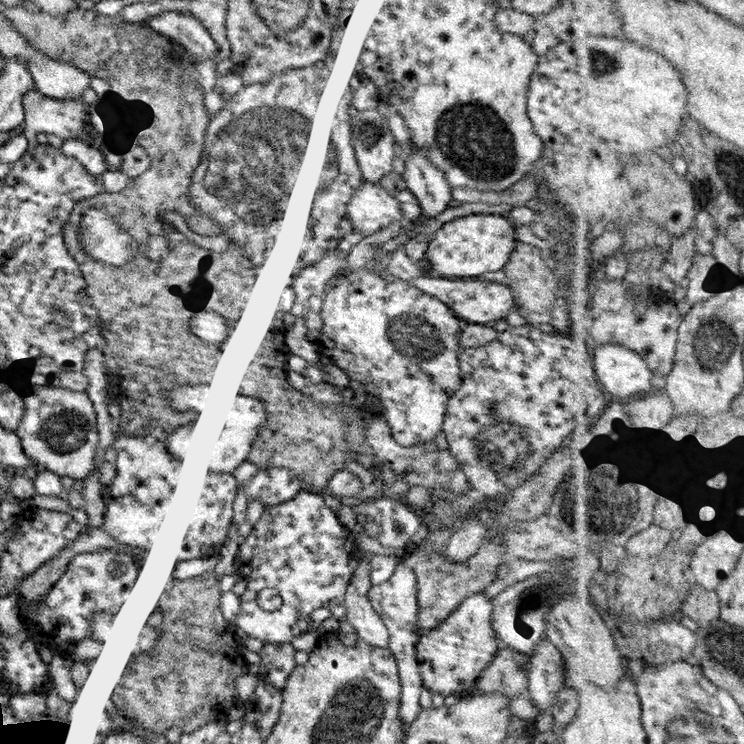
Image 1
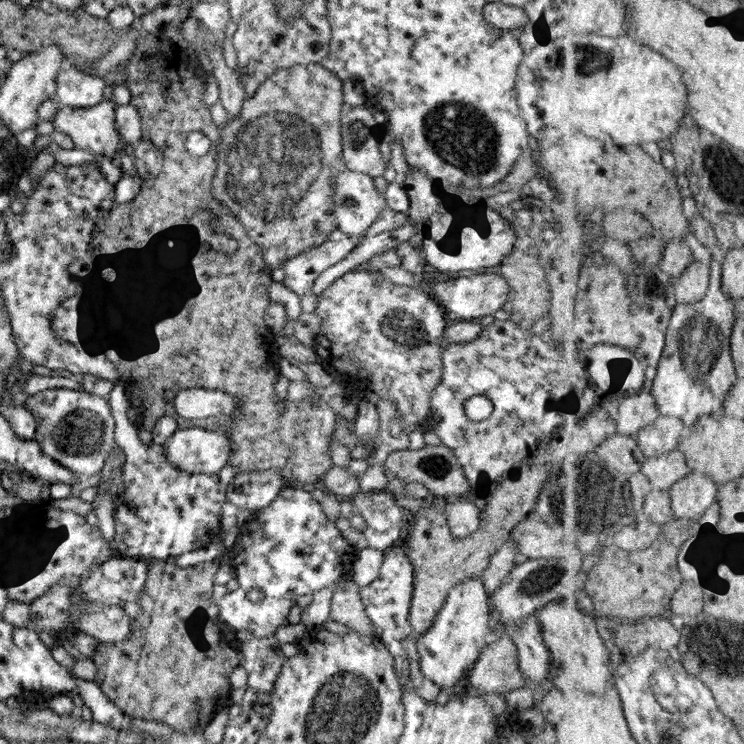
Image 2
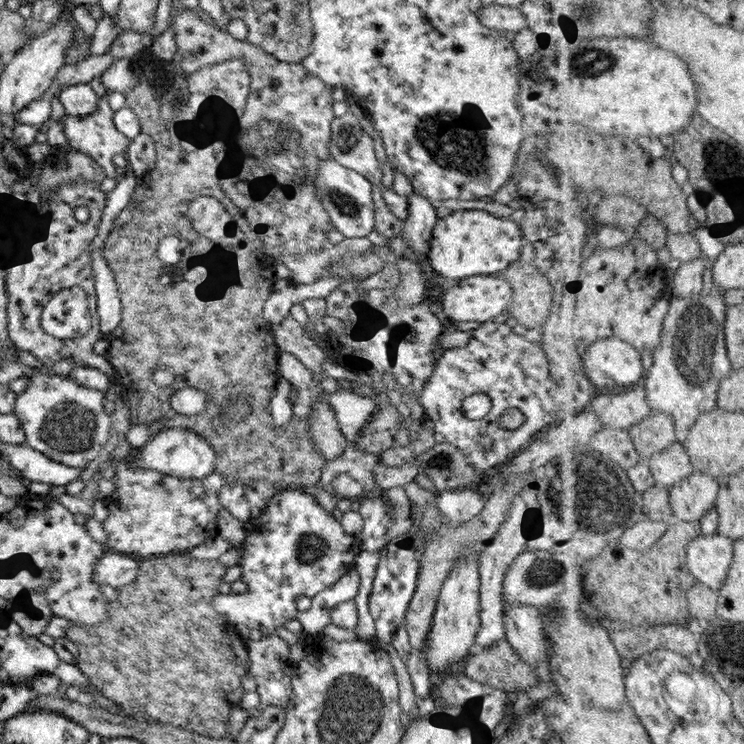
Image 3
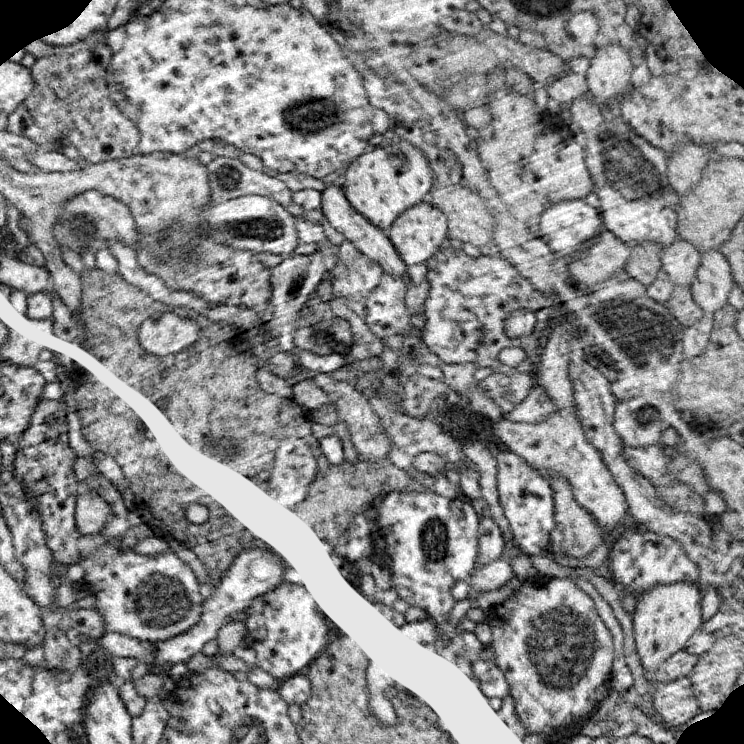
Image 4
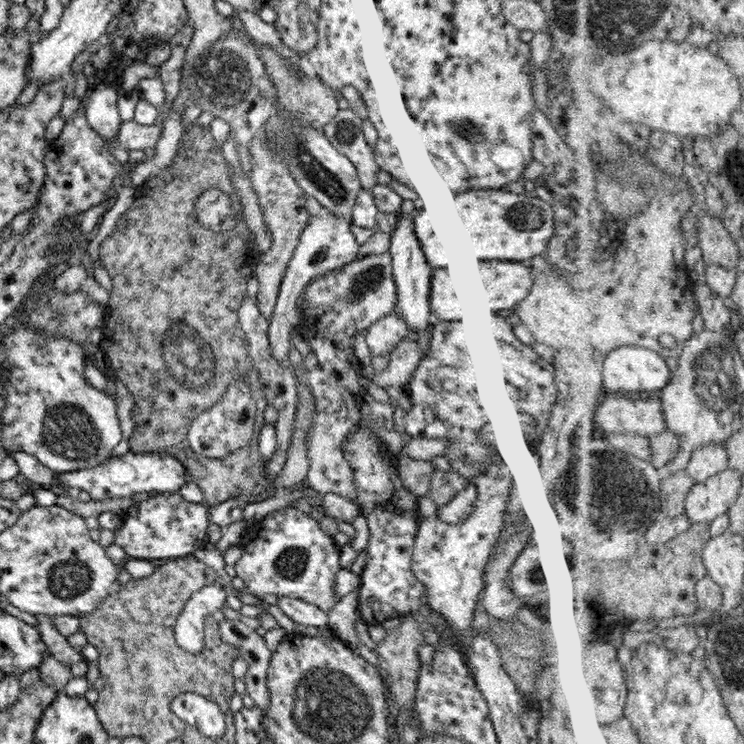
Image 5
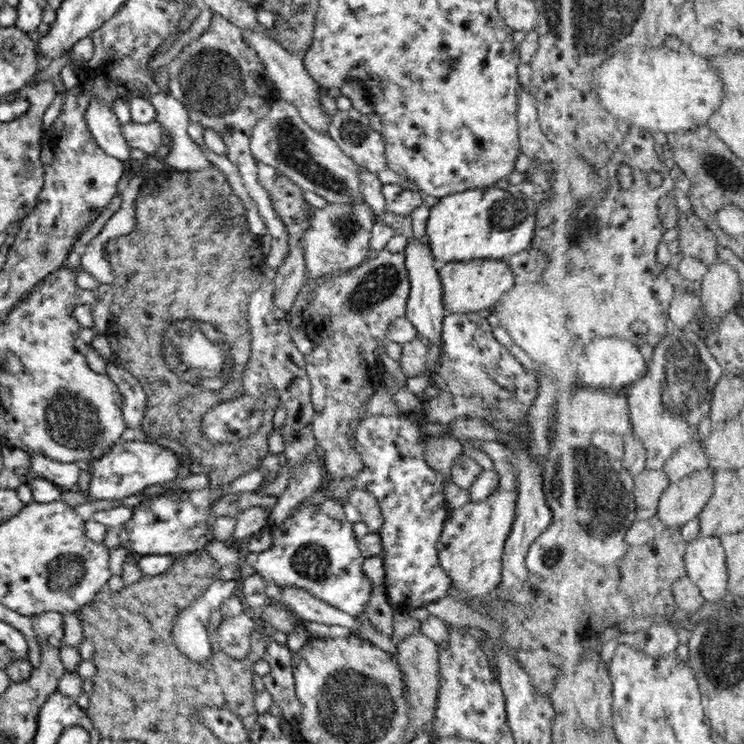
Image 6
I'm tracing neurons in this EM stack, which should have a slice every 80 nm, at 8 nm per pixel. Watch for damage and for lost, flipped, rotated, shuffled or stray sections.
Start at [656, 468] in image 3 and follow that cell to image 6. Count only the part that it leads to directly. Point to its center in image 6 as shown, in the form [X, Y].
[693, 458]

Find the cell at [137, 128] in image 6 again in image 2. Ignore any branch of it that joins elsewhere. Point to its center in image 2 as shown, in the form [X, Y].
[93, 129]

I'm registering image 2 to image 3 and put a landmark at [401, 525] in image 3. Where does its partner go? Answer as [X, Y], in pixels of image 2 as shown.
[404, 527]

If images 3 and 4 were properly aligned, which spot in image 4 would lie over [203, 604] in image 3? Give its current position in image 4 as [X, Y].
[369, 684]

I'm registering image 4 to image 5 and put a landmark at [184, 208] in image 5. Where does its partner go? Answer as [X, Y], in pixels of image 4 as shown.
[135, 351]

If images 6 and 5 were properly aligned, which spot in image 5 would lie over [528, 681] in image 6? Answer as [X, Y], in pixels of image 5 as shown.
[513, 692]

